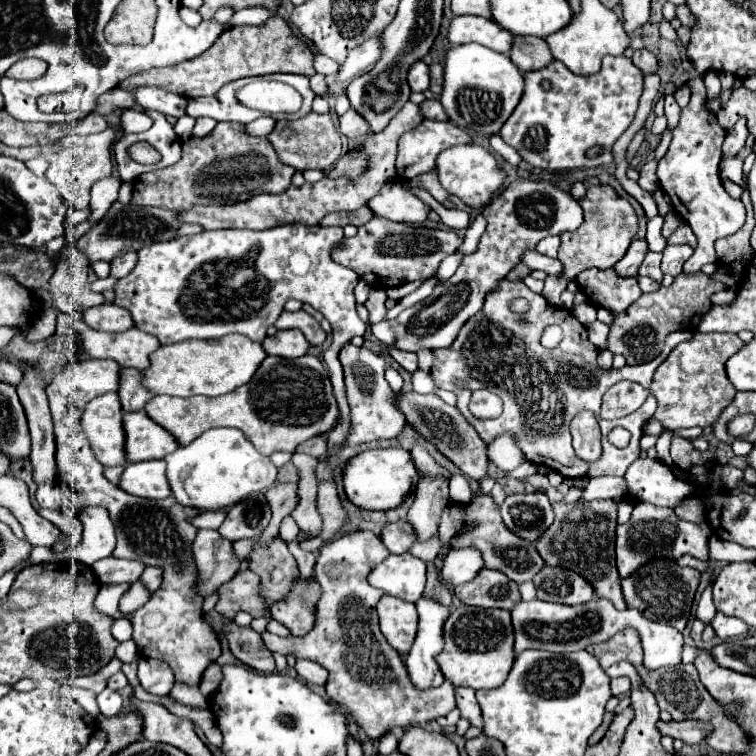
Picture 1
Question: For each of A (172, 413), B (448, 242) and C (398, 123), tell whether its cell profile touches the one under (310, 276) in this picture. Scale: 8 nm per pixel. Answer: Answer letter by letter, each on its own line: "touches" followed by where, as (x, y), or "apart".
A: touches (331, 385)
B: touches (340, 264)
C: touches (263, 229)

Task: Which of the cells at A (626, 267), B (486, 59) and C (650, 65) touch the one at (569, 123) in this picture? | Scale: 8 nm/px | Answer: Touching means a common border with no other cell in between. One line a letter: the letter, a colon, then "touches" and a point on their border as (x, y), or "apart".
A: apart
B: touches (516, 104)
C: touches (637, 67)

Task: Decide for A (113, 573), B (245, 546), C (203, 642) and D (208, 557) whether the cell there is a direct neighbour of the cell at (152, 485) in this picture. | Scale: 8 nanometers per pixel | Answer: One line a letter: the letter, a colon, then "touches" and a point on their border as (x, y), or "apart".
A: apart
B: apart
C: touches (141, 497)
D: apart

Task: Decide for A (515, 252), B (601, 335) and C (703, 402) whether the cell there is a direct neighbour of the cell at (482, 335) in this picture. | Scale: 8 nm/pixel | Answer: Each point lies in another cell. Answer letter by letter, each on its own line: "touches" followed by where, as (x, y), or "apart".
A: touches (470, 317)
B: touches (590, 340)
C: touches (666, 358)

